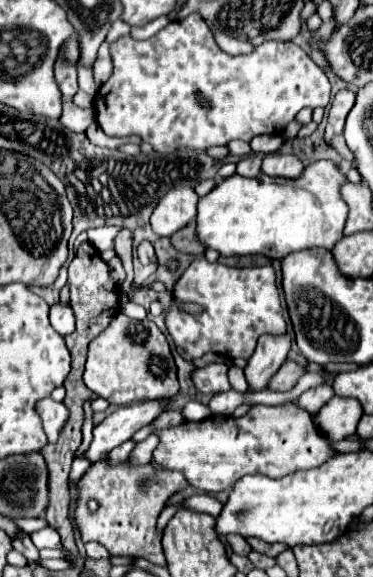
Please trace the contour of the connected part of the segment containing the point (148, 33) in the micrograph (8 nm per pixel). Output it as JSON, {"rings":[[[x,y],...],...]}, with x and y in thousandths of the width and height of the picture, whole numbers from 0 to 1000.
{"rings":[[[426,29],[426,33],[416,33],[416,36],[394,40],[394,43],[357,47],[357,50],[351,50],[351,64],[362,64],[362,68],[399,68],[399,64],[410,64],[426,50],[437,50],[448,40],[453,40],[448,29]]]}

